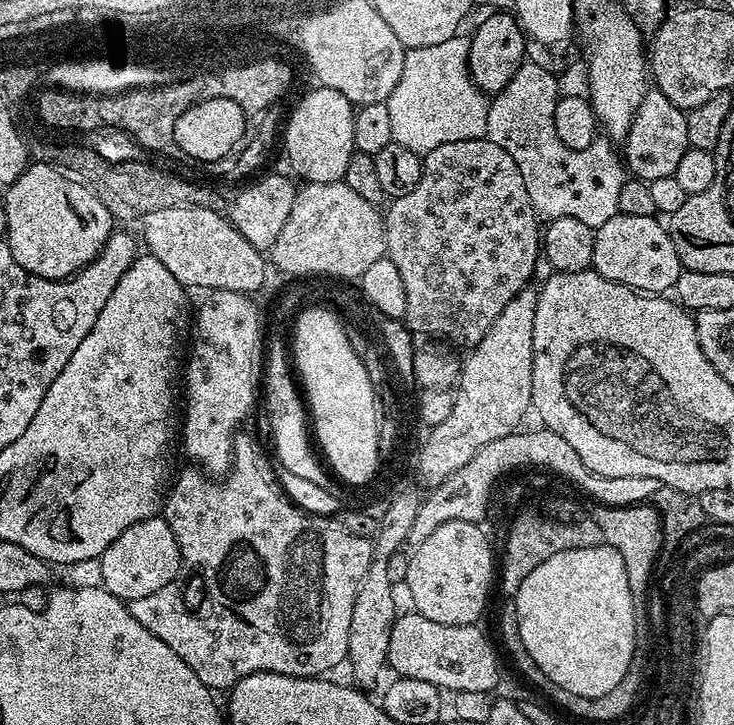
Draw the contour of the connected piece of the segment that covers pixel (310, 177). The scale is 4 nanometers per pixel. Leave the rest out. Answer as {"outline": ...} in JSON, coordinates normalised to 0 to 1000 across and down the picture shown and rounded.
{"outline":[[[426,119],[428,121],[422,123],[414,134],[403,143],[403,150],[394,153],[390,160],[390,170],[387,172],[387,214],[390,217],[391,230],[395,233],[399,232],[406,241],[410,243],[410,250],[418,251],[421,254],[460,254],[465,252],[471,240],[471,229],[477,223],[480,211],[485,208],[482,201],[482,145],[473,138],[460,124],[443,121],[437,119]]]}

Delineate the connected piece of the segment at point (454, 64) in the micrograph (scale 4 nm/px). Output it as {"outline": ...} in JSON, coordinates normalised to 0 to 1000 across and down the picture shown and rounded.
{"outline":[[[623,47],[597,63],[575,63],[552,70],[548,102],[529,131],[531,179],[538,197],[582,212],[608,196],[657,193],[663,189],[666,134],[638,98],[639,51]]]}

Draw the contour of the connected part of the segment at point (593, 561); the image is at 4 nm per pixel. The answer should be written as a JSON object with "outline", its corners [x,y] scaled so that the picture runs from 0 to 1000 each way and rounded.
{"outline":[[[819,748],[757,761],[710,801],[700,823],[706,869],[722,908],[749,941],[798,964],[828,959],[847,941],[865,899],[864,832],[860,830],[864,806],[856,797],[858,789],[853,775],[847,775],[847,764],[832,750]]]}

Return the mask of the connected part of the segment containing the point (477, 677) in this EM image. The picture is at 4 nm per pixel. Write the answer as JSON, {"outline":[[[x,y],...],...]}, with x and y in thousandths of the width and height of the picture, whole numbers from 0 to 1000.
{"outline":[[[567,846],[563,847],[546,847],[541,851],[541,855],[537,859],[535,869],[533,869],[533,883],[530,886],[530,902],[529,912],[533,923],[537,921],[540,928],[542,928],[546,934],[569,938],[578,941],[586,941],[587,945],[594,946],[595,949],[608,953],[613,952],[614,956],[624,956],[627,953],[635,954],[662,954],[672,956],[673,949],[681,941],[681,921],[678,919],[678,908],[666,886],[662,880],[661,874],[653,868],[653,862],[644,861],[631,861],[629,863],[610,863],[608,859],[590,858],[586,854],[580,852],[578,848],[569,848]]]}

